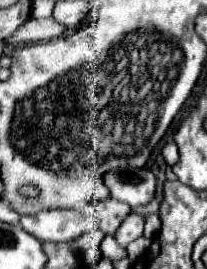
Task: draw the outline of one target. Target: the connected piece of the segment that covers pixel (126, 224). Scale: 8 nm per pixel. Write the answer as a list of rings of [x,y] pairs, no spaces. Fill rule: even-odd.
[[[132,211],[132,213],[122,221],[122,225],[116,229],[116,233],[114,233],[116,243],[118,243],[120,247],[128,247],[130,241],[134,241],[134,239],[138,239],[138,237],[142,235],[142,227],[144,227],[144,217],[142,217],[140,213]]]

